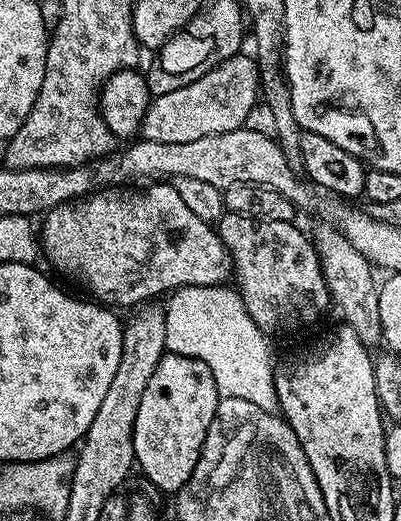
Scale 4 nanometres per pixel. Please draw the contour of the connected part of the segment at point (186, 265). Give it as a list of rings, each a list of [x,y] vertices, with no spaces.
[[[153,181],[148,185],[103,187],[89,195],[53,207],[44,212],[42,219],[45,220],[39,223],[39,247],[43,259],[59,274],[86,287],[96,302],[113,309],[136,308],[146,301],[156,300],[153,299],[156,295],[164,296],[181,287],[219,287],[228,284],[233,275],[229,251],[216,230],[210,224],[199,221],[199,217],[195,217],[195,213],[183,205],[183,197],[179,197],[171,185],[161,181]]]

